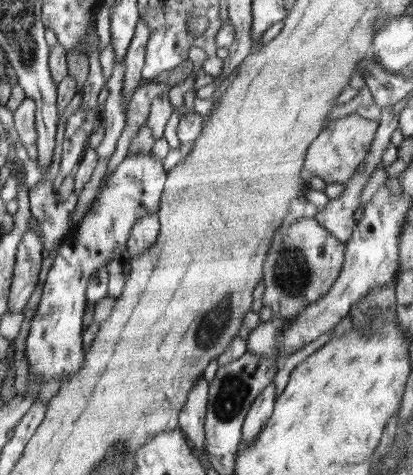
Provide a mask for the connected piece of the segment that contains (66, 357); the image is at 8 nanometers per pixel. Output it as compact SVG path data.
M126 155L123 162L103 178L91 208L79 227L71 232L58 248L57 258L44 283L43 295L32 318L26 340L25 358L33 379L41 384L49 380L65 383L76 376L85 363L83 348L83 314L87 308L86 289L89 278L108 260L121 258L128 248L131 228L137 219L157 213L166 183L166 171L161 160L146 155Z

